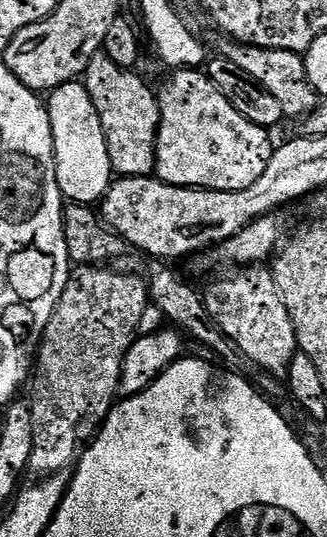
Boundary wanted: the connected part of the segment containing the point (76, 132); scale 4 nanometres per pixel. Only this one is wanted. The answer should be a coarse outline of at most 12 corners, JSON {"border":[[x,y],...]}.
{"border":[[83,81],[47,95],[60,191],[99,203],[114,181]]}

